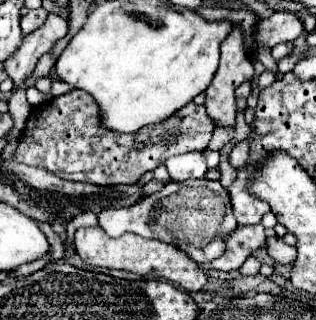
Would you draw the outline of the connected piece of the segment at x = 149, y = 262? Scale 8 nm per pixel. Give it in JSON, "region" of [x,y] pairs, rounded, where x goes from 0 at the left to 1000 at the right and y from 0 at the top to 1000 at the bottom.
{"region":[[[304,706],[304,713],[247,713],[234,769],[253,806],[291,831],[399,844],[399,850],[424,850],[443,863],[468,863],[487,850],[506,869],[570,888],[595,913],[627,913],[652,888],[652,856],[633,844],[633,831],[608,806],[595,806],[557,769],[506,756],[506,750],[468,750],[437,731],[392,731],[380,744],[342,744],[342,731],[329,731],[329,719]]]}

